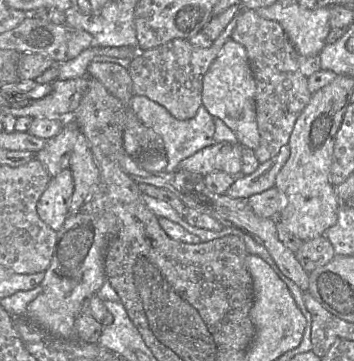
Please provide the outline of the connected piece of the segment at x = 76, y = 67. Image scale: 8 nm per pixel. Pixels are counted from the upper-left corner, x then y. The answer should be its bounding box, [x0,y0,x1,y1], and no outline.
[56,46,136,80]

